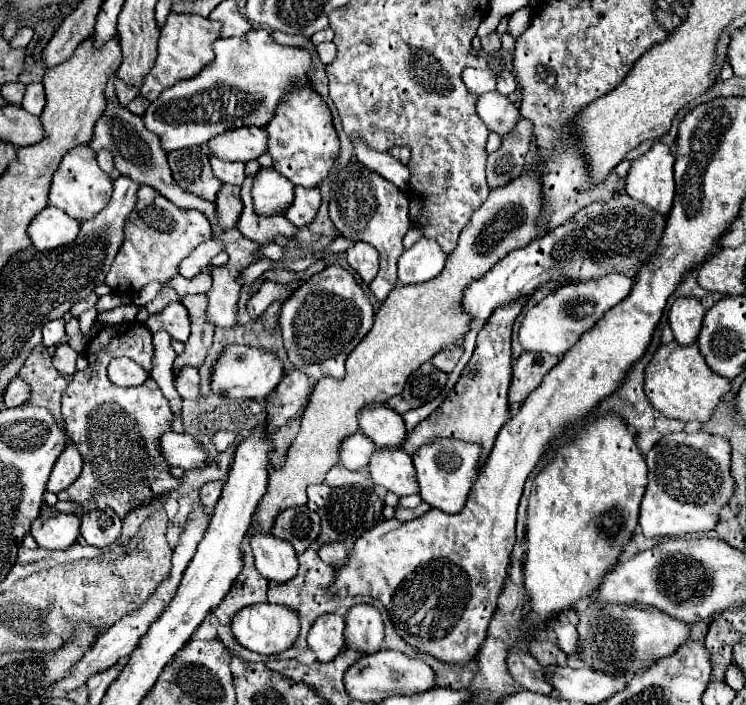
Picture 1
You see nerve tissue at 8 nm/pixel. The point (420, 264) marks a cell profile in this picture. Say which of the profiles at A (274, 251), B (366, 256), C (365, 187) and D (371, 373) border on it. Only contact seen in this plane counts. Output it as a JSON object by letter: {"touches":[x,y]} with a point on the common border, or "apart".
{"A":"apart","B":"apart","C":{"touches":[396,266]},"D":{"touches":[427,280]}}

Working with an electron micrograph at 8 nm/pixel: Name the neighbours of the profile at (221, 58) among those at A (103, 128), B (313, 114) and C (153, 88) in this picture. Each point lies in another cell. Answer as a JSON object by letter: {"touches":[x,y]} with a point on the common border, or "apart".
{"A":{"touches":[155,133]},"B":{"touches":[282,102]},"C":{"touches":[194,75]}}

